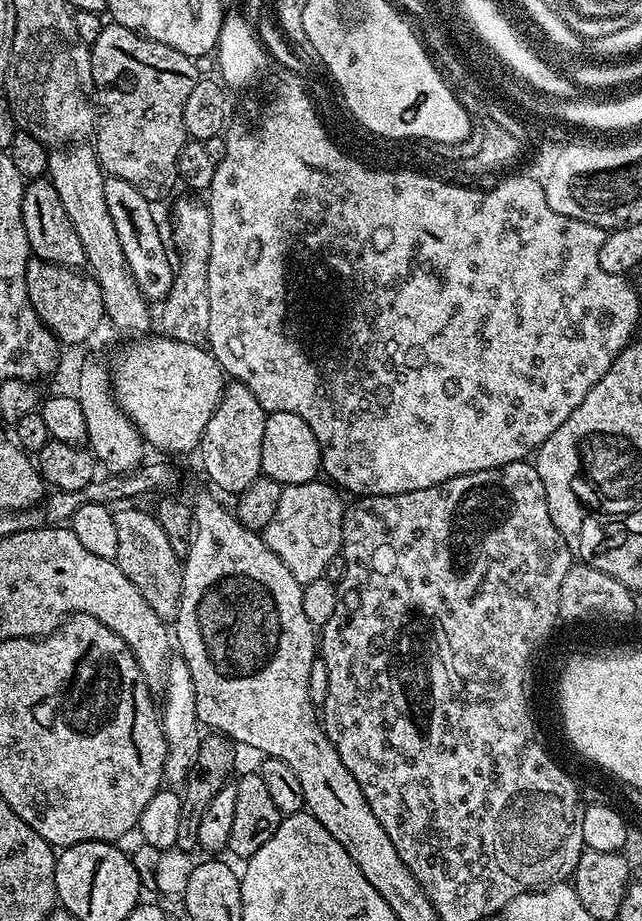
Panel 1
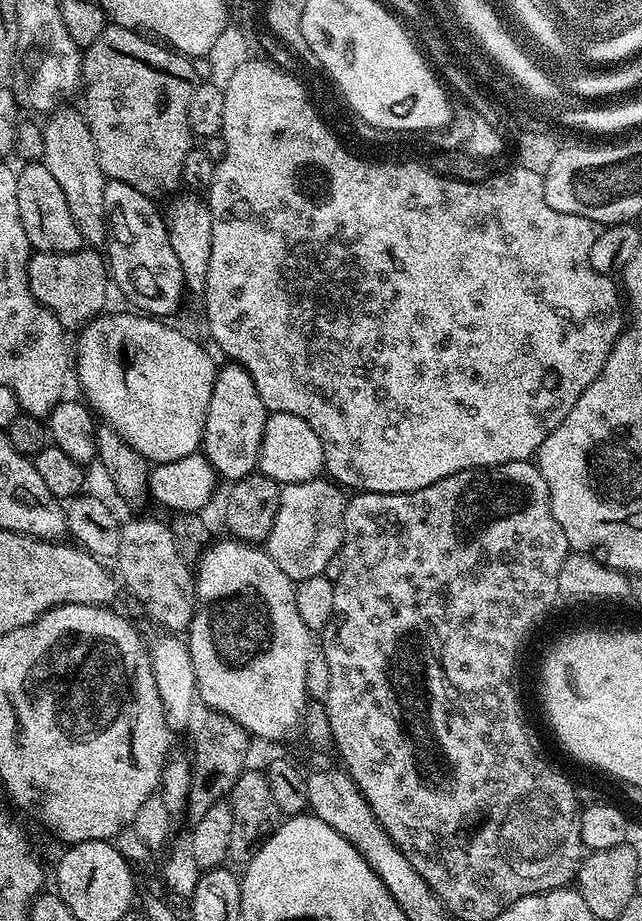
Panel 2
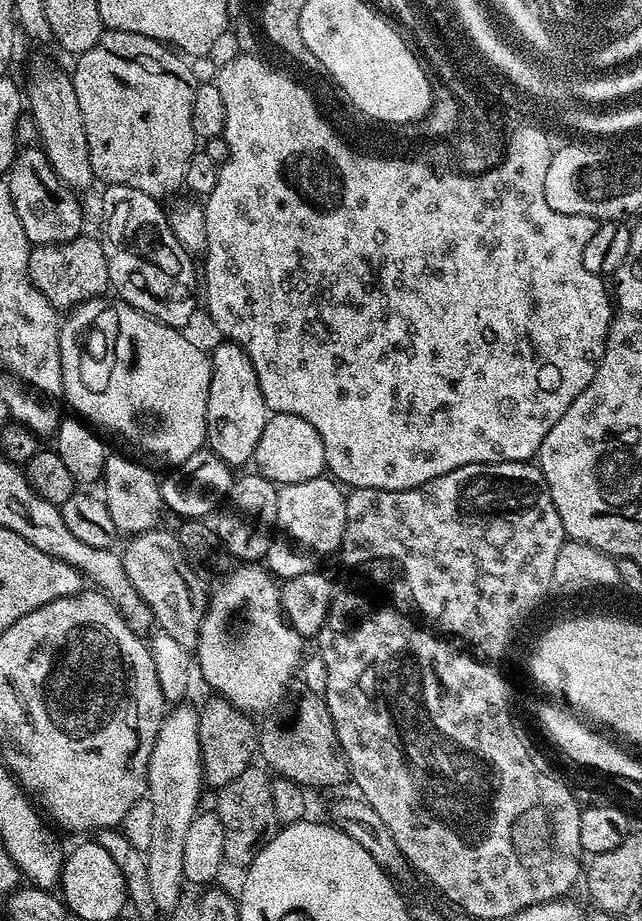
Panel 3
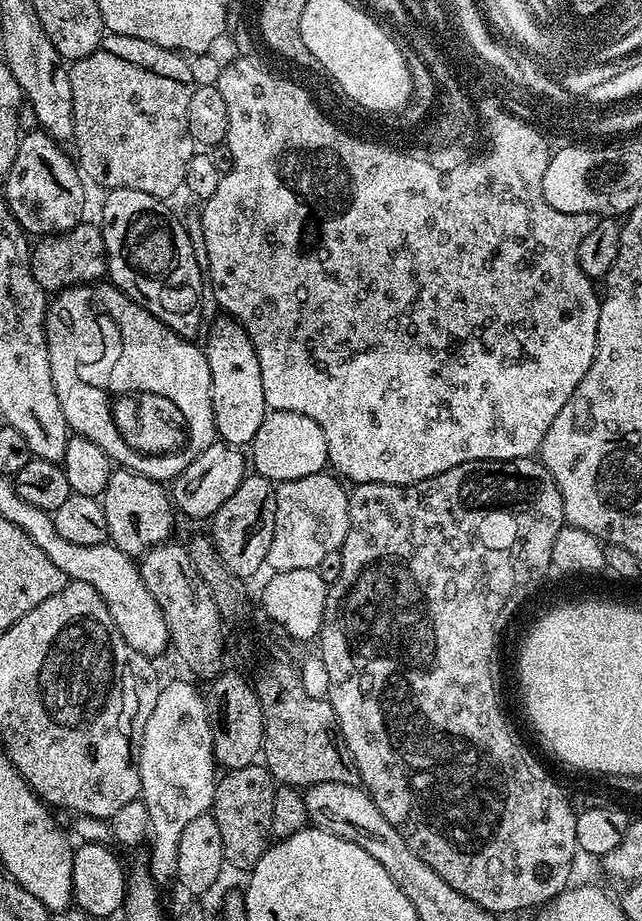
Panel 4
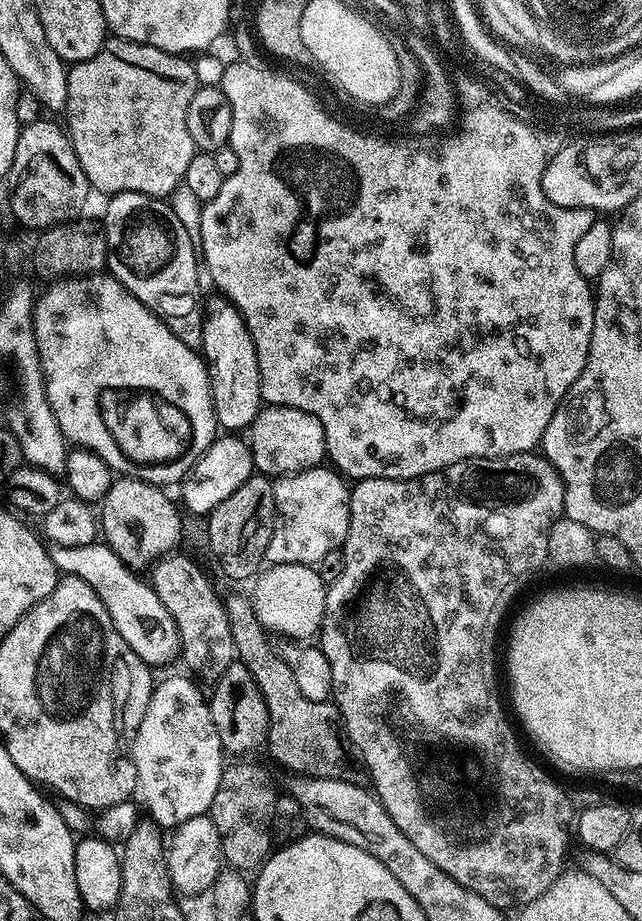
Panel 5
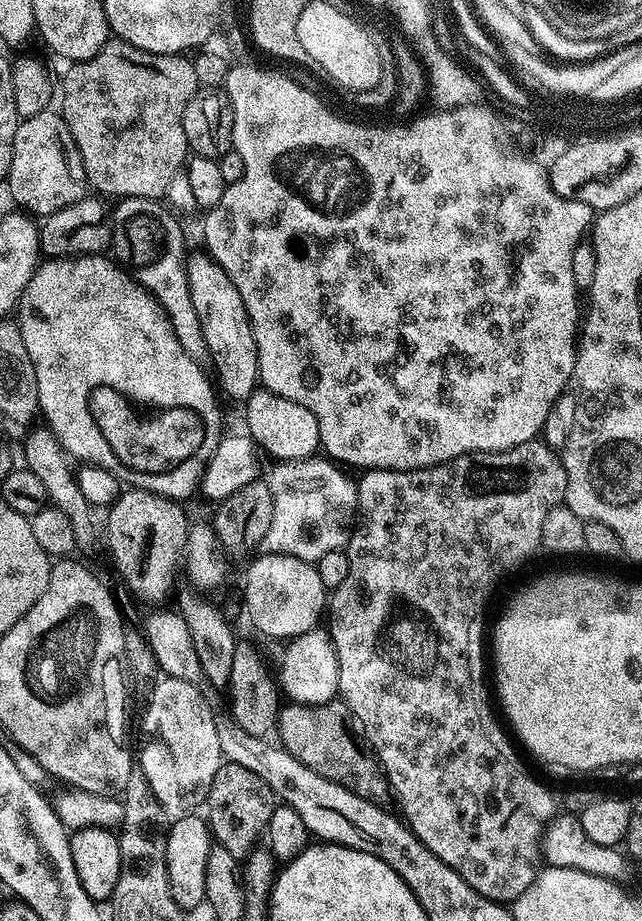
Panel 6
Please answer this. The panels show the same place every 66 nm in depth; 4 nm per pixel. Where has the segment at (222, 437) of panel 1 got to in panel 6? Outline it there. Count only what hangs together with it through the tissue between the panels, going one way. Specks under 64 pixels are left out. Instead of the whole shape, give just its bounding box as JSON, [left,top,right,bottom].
[187,251,260,402]

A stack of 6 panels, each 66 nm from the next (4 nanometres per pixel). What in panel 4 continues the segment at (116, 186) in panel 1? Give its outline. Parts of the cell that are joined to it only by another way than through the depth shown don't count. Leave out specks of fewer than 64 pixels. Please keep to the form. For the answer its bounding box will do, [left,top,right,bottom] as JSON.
[100,188,204,338]

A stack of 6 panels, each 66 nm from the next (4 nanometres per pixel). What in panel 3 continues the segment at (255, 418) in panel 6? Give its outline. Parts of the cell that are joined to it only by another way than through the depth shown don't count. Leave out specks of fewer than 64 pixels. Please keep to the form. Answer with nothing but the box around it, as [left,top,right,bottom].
[255,412,326,486]

